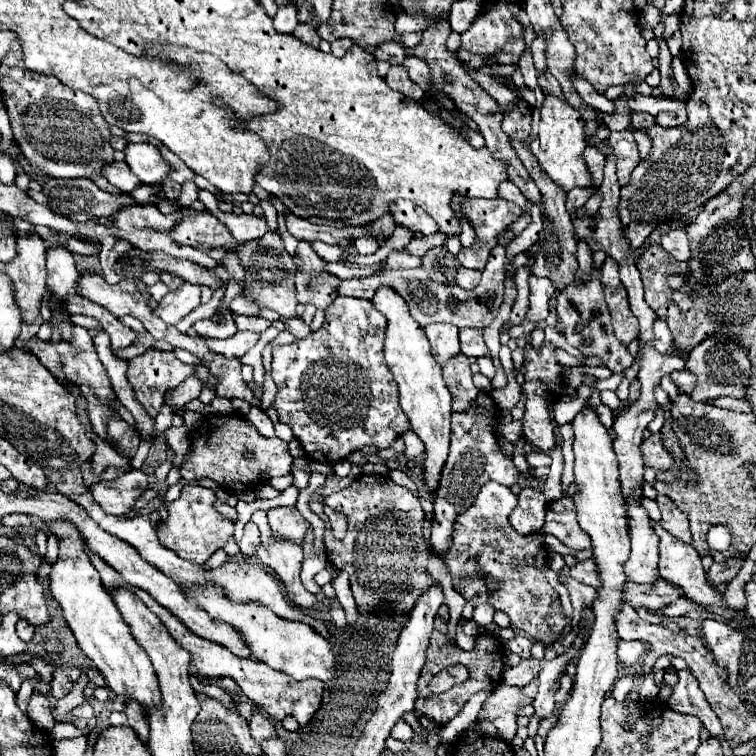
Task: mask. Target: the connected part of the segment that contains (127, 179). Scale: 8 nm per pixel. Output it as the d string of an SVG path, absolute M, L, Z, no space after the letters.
M112 162L104 168L104 174L102 174L110 184L114 184L116 188L120 190L134 190L140 186L140 180L136 178L136 174L132 174L132 170L128 170L126 162Z

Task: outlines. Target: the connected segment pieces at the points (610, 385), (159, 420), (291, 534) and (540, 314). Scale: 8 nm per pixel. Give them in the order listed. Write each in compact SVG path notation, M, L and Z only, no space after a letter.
M624 372L620 374L612 374L611 377L607 379L597 379L595 382L595 388L599 391L610 390L616 391L616 388L619 386L621 381L624 378Z
M164 404L162 406L162 412L154 418L154 438L158 438L158 436L162 436L164 434L164 430L166 428L170 428L172 426L172 408L168 406L168 404Z
M272 508L268 510L268 520L272 532L278 534L278 538L292 540L296 544L302 544L304 534L312 530L312 526L300 516L296 508Z
M530 274L530 310L526 314L526 320L532 322L544 320L550 314L548 302L552 294L554 294L554 284L548 278L538 278Z

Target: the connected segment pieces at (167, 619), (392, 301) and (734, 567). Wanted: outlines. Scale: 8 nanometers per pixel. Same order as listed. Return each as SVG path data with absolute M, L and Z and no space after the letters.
M132 588L132 592L138 594L138 598L162 620L162 624L168 628L168 632L172 634L172 638L190 652L192 656L192 664L196 666L196 670L216 682L218 678L222 676L230 676L236 680L236 684L244 690L244 694L262 710L266 712L272 720L282 720L286 716L294 716L300 726L308 726L314 718L314 714L318 712L320 704L322 704L322 692L324 692L324 684L318 682L318 680L302 680L302 682L296 682L294 678L290 678L288 674L284 672L278 672L278 670L272 670L270 666L266 666L264 662L258 662L258 660L246 660L246 658L240 658L240 656L234 656L228 648L220 646L220 644L214 644L210 640L204 640L196 634L192 634L190 630L186 630L178 620L176 616L172 616L168 610L164 610L148 592L144 590L138 590L138 588Z
M380 288L376 296L372 298L372 304L376 310L380 310L388 318L388 330L386 330L386 346L384 356L390 372L394 374L398 388L400 388L400 406L404 414L410 420L412 432L420 436L424 442L424 460L422 460L422 472L424 472L424 484L430 492L436 492L440 474L448 456L448 444L450 444L450 414L452 414L452 396L444 384L440 364L432 358L430 344L420 328L420 324L410 316L406 302L400 294L396 294L390 288Z
M744 554L744 558L726 558L724 564L712 564L710 572L708 572L708 582L712 586L720 586L720 584L726 584L730 582L742 568L744 560L748 558L748 554Z

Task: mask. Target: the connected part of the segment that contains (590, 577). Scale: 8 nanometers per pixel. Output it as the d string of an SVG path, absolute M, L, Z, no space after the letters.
M584 560L584 562L578 562L574 568L570 568L572 576L576 580L580 580L582 584L588 584L592 588L598 588L600 586L600 578L598 578L598 568L596 564L592 564L592 560Z

